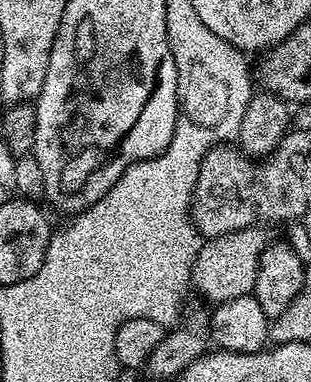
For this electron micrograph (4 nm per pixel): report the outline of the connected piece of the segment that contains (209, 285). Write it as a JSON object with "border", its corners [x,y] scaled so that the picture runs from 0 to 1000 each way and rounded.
{"border":[[[830,589],[797,594],[778,605],[746,605],[727,615],[707,615],[688,626],[659,626],[650,634],[640,662],[621,686],[621,717],[614,723],[617,759],[633,759],[659,783],[675,783],[675,796],[727,793],[730,788],[756,788],[756,777],[781,777],[814,767],[820,746],[820,725],[833,704],[833,673],[846,665],[855,647],[871,634],[871,618],[862,615],[849,592]]]}

